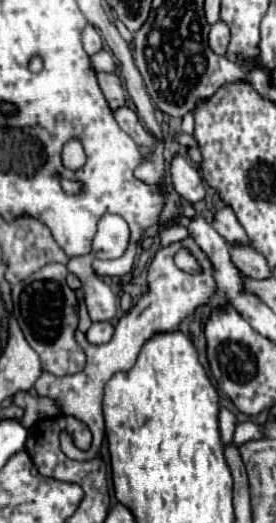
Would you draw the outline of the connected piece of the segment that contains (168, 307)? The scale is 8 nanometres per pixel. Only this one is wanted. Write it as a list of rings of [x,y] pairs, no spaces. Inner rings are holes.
[[[184,238],[180,242],[174,242],[166,248],[160,248],[148,268],[148,294],[144,294],[138,304],[126,312],[118,324],[116,324],[116,332],[112,336],[110,342],[106,344],[90,344],[86,340],[86,336],[82,332],[76,332],[76,340],[78,344],[84,348],[86,356],[88,356],[88,362],[86,362],[86,368],[78,374],[72,374],[72,376],[54,376],[54,374],[42,374],[38,380],[36,380],[36,392],[38,396],[50,396],[54,400],[60,402],[62,406],[62,412],[64,414],[70,414],[78,420],[82,420],[84,424],[88,424],[92,436],[94,436],[94,442],[92,442],[92,448],[86,450],[86,452],[70,452],[66,456],[70,456],[72,460],[90,460],[98,454],[100,450],[100,444],[102,444],[102,438],[104,438],[104,416],[102,416],[102,396],[104,396],[104,386],[106,382],[116,374],[116,372],[126,372],[134,366],[138,354],[140,354],[140,348],[144,346],[144,342],[148,342],[150,338],[154,338],[156,334],[166,334],[166,332],[174,332],[176,326],[200,304],[208,302],[210,300],[210,294],[216,290],[214,286],[214,278],[212,278],[212,266],[208,262],[208,258],[198,250],[198,246],[190,240],[190,238]],[[180,248],[188,248],[194,258],[198,260],[198,266],[200,266],[200,272],[198,274],[190,274],[190,272],[184,272],[180,270],[176,264],[174,264],[174,254],[180,250]]]

